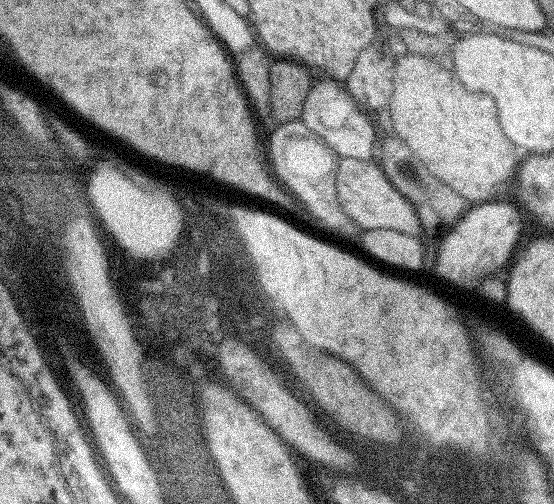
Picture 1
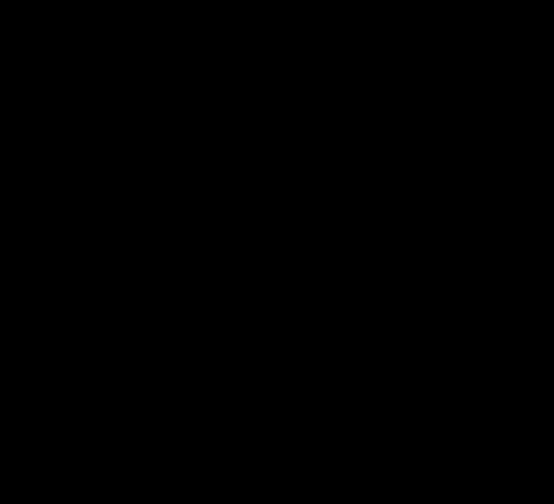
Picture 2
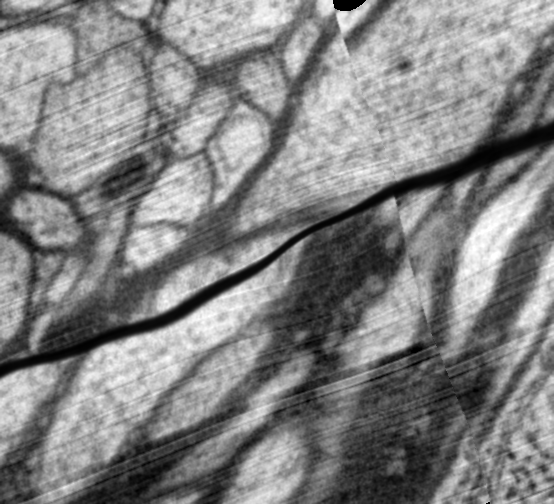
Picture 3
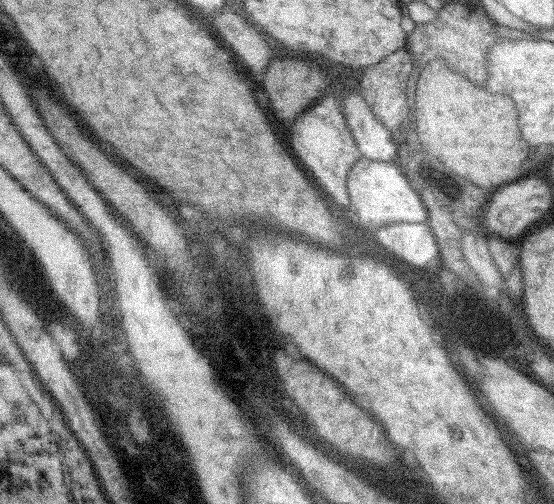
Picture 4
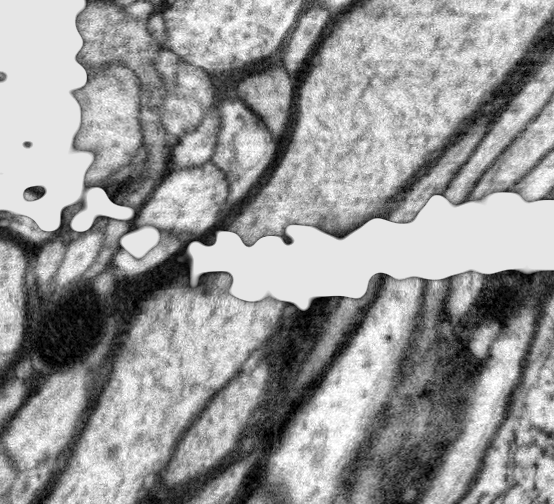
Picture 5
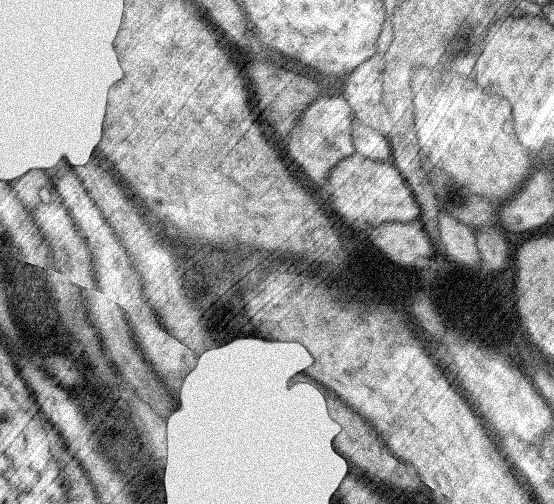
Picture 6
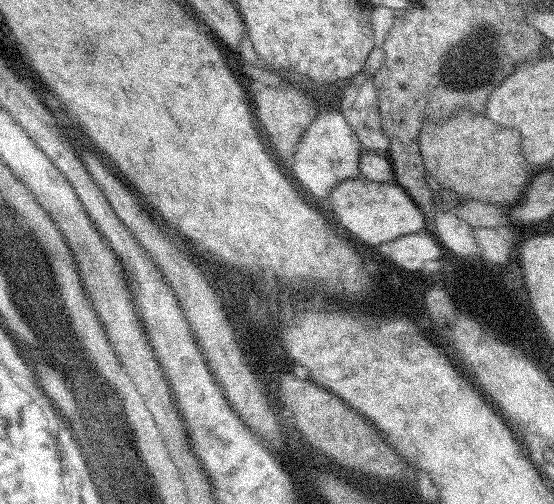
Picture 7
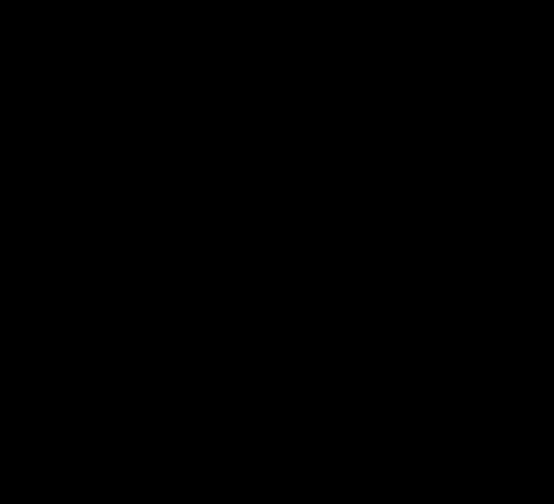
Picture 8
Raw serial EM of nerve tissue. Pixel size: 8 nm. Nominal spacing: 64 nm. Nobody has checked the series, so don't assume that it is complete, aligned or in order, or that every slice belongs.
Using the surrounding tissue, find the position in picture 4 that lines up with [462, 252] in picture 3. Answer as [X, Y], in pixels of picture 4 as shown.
[84, 252]

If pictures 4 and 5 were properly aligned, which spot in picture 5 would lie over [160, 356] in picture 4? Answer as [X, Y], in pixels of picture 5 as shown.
[386, 351]

